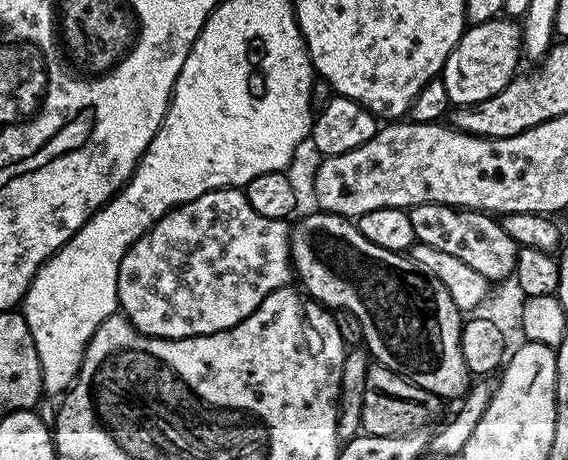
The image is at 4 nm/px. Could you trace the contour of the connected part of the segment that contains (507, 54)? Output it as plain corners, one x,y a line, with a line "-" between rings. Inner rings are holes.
499,16
491,22
475,22
463,30
462,39
442,65
440,77
455,107
471,106
503,90
519,73
518,61
523,58
521,25
509,17

